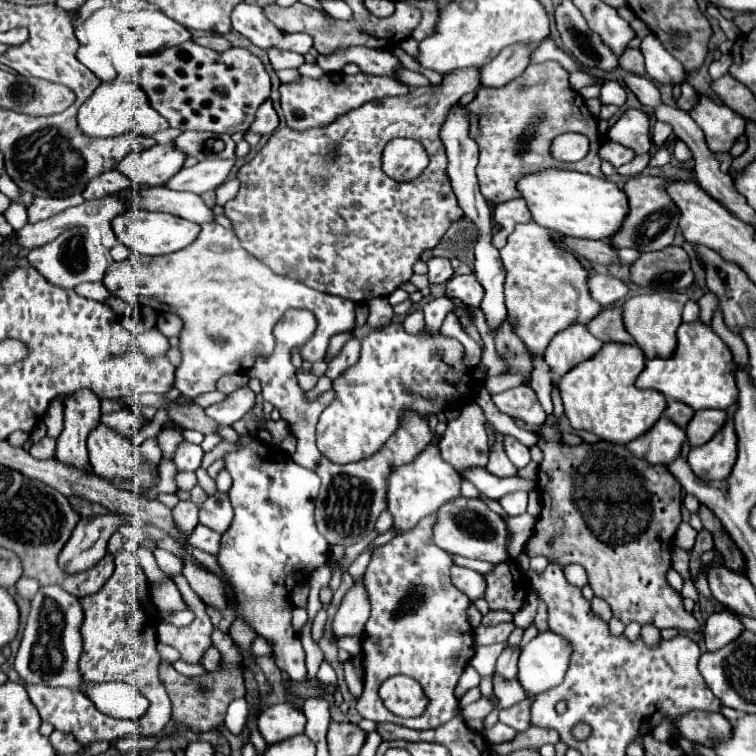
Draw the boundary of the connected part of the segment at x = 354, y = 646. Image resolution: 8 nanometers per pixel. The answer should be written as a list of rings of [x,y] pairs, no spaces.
[[[340,637],[338,647],[346,649],[354,657],[356,653],[360,653],[360,637]]]

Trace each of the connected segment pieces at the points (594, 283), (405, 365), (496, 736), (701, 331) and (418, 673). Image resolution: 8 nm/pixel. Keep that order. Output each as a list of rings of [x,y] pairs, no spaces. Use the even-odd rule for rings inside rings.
[[[592,275],[588,287],[592,297],[604,307],[624,299],[628,293],[628,285],[622,279],[616,279],[612,275]]]
[[[392,323],[382,329],[374,329],[362,339],[362,351],[358,363],[348,367],[340,377],[336,377],[332,385],[336,391],[336,399],[320,415],[318,449],[334,463],[352,463],[374,455],[386,443],[386,439],[398,427],[398,419],[404,409],[414,409],[420,415],[426,415],[436,413],[438,409],[462,405],[464,399],[472,397],[474,377],[470,369],[462,365],[462,345],[458,341],[444,335],[432,337],[430,333],[426,337],[408,335],[402,329],[402,323]]]
[[[496,723],[492,728],[485,731],[486,738],[492,743],[504,743],[504,741],[510,741],[514,739],[516,731],[512,731],[508,725],[503,723]]]
[[[692,321],[692,323],[682,323],[678,329],[678,347],[672,353],[672,357],[664,359],[664,357],[654,357],[650,361],[646,361],[644,371],[638,375],[638,389],[656,389],[660,393],[666,395],[666,399],[674,399],[674,401],[682,401],[686,405],[690,405],[692,409],[728,409],[730,405],[736,403],[738,397],[738,389],[734,383],[734,361],[732,361],[732,353],[726,347],[726,343],[702,321]]]
[[[432,513],[430,517],[424,517],[418,521],[414,529],[408,529],[406,533],[396,535],[388,545],[376,547],[372,553],[372,561],[366,569],[364,581],[370,595],[372,613],[364,629],[364,693],[358,699],[358,713],[364,719],[376,721],[376,723],[394,723],[410,729],[436,729],[438,725],[444,725],[446,721],[454,719],[458,715],[458,699],[454,697],[454,687],[464,671],[464,667],[474,657],[474,641],[472,641],[472,627],[466,621],[466,607],[470,599],[454,589],[450,581],[450,567],[454,565],[452,555],[444,549],[438,549],[432,541],[432,529],[434,521],[438,519],[438,513]],[[392,675],[408,675],[416,679],[422,689],[426,691],[426,697],[430,697],[430,705],[426,713],[410,720],[412,725],[406,725],[404,717],[398,717],[390,712],[378,695],[378,687]]]

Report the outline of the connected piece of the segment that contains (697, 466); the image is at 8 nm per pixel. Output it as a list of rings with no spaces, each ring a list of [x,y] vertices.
[[[728,419],[724,427],[702,447],[692,447],[688,453],[690,469],[704,481],[726,479],[736,461],[736,429],[734,421]]]

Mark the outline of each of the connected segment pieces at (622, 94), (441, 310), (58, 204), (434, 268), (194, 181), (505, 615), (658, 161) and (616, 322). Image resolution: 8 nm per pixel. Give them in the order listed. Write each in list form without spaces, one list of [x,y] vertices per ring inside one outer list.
[[[608,81],[602,86],[599,99],[603,104],[614,104],[621,107],[627,100],[627,93],[617,81]]]
[[[438,297],[432,299],[430,303],[426,303],[424,307],[424,317],[426,317],[426,327],[430,329],[430,333],[437,335],[440,333],[440,325],[446,317],[446,313],[454,311],[454,305],[448,297]]]
[[[72,195],[72,197],[64,197],[64,199],[44,199],[44,197],[36,197],[34,203],[28,207],[28,223],[38,223],[44,221],[52,215],[58,215],[60,211],[80,205],[84,201],[82,195]]]
[[[432,257],[428,259],[428,279],[430,283],[444,283],[452,277],[454,269],[450,265],[450,259],[446,257]]]
[[[202,161],[196,163],[194,167],[184,167],[180,173],[172,177],[166,185],[174,191],[190,191],[196,195],[202,195],[204,191],[218,189],[226,179],[228,173],[232,171],[234,161]]]
[[[504,609],[495,611],[491,610],[488,614],[483,616],[481,624],[495,625],[501,622],[509,622],[512,621],[513,617],[514,615],[512,615],[510,611],[504,611]]]
[[[662,147],[662,149],[658,149],[658,151],[654,151],[654,155],[650,157],[650,167],[664,167],[666,163],[670,163],[670,153],[668,153],[668,149],[666,147]]]
[[[608,307],[604,309],[598,317],[594,317],[588,323],[588,329],[594,337],[598,337],[600,341],[608,343],[608,341],[616,341],[616,343],[634,343],[634,337],[630,337],[630,333],[626,333],[624,323],[622,323],[622,309],[620,307]]]

